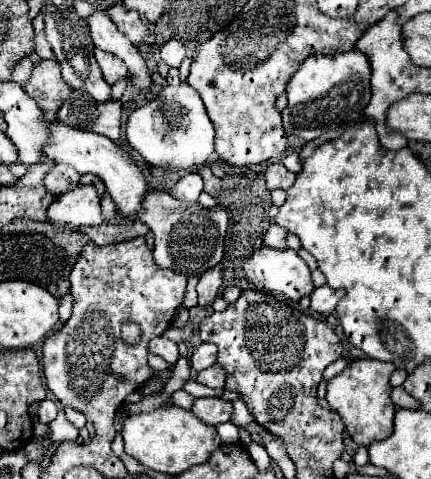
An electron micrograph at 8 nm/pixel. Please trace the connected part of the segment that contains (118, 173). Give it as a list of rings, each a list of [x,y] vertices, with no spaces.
[[[53,117],[53,119],[49,119],[49,141],[41,147],[41,155],[55,163],[65,163],[65,165],[73,167],[79,175],[93,173],[93,175],[101,177],[107,193],[111,193],[117,209],[125,215],[125,219],[127,221],[137,219],[137,213],[143,207],[145,193],[149,191],[149,183],[145,181],[143,171],[139,171],[139,167],[135,165],[131,155],[125,149],[121,149],[117,143],[113,143],[111,139],[107,139],[99,133],[69,127]]]

